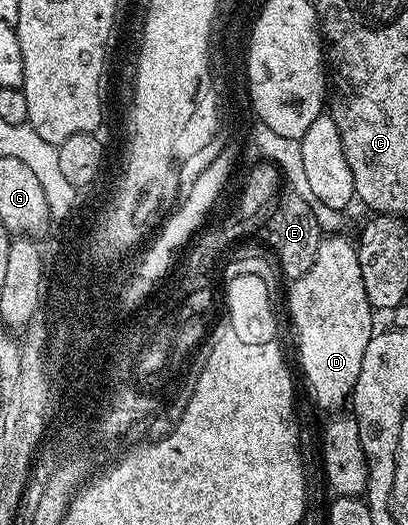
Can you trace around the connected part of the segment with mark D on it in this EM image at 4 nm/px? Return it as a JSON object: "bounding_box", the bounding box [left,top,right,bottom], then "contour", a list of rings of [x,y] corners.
{"bounding_box":[288,236,375,412],"contour":[[[337,236],[322,237],[315,252],[315,264],[292,280],[288,287],[289,318],[297,337],[297,362],[309,385],[309,398],[321,410],[337,412],[350,401],[363,352],[373,339],[375,325],[373,305],[363,292],[363,272],[359,272],[357,247],[352,241]]]}

